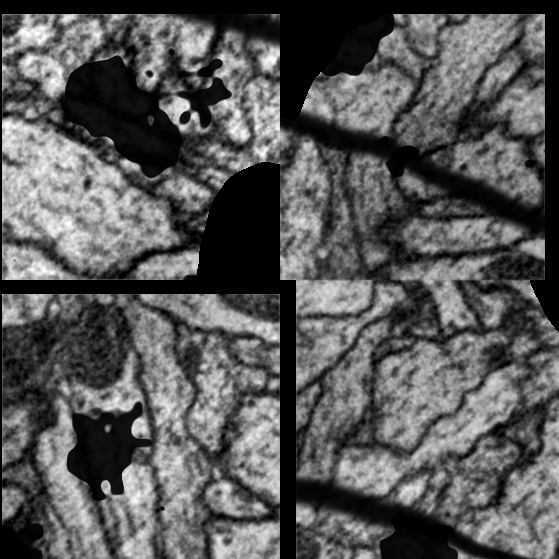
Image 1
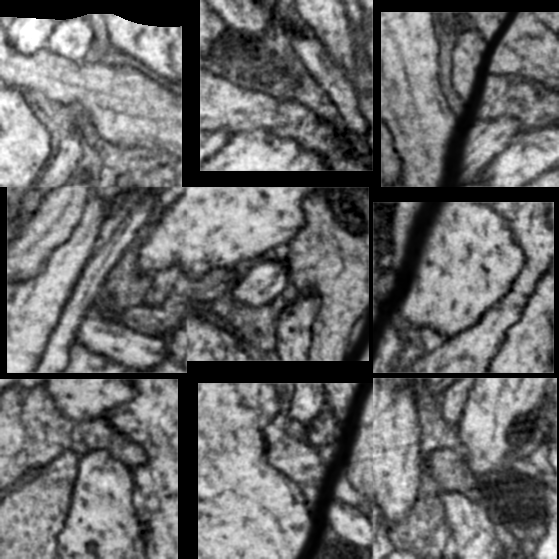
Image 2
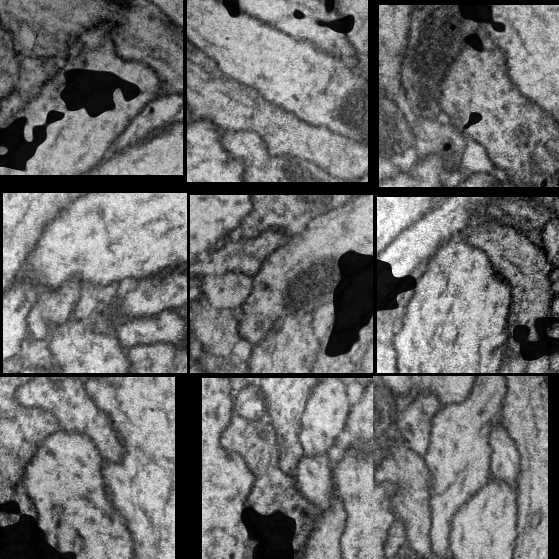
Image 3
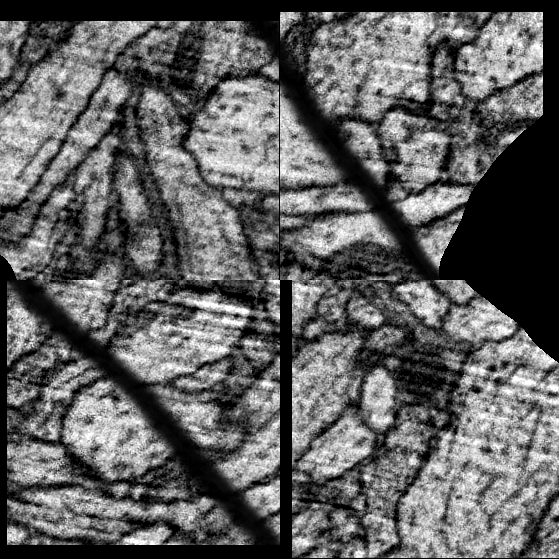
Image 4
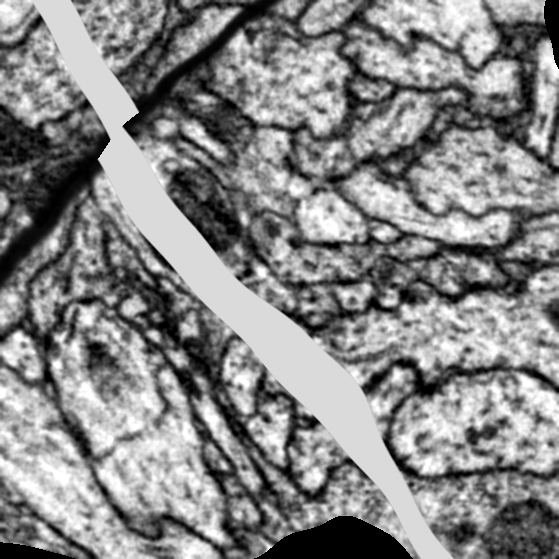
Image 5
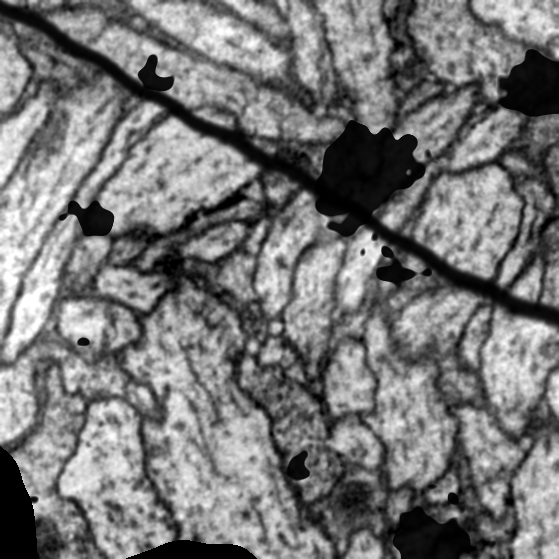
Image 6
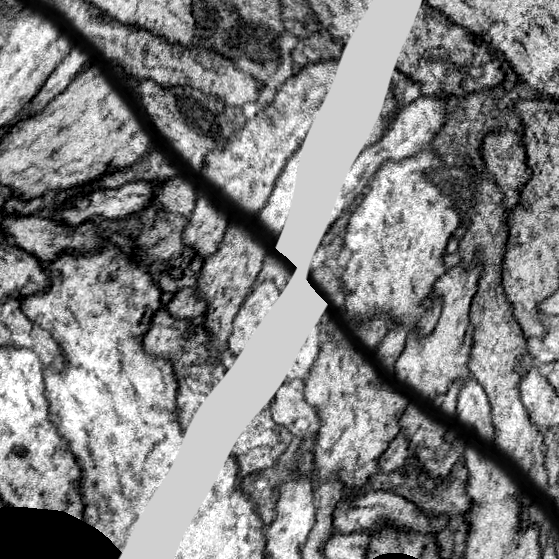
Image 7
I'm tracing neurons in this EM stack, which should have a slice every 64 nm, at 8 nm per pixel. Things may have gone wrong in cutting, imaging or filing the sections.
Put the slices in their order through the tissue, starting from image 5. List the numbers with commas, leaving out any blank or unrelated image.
5, 1, 3, 7, 6, 4, 2

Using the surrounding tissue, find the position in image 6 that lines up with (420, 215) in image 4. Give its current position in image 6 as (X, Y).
(35, 292)

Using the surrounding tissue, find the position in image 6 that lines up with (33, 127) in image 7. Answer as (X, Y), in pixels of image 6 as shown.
(112, 179)

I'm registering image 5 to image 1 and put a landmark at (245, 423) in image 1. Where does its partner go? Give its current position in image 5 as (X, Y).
(82, 313)

